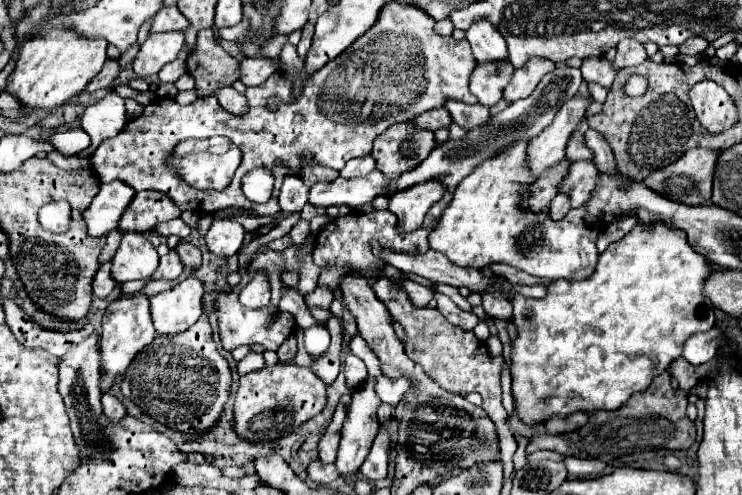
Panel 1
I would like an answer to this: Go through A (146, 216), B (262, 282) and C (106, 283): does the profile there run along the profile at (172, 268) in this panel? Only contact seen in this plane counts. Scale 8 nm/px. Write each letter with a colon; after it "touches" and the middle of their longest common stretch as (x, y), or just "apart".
A: apart
B: apart
C: apart

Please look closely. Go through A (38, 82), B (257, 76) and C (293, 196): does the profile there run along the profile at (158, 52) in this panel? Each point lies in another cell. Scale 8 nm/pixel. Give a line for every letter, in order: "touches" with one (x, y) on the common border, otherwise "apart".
A: apart
B: apart
C: apart

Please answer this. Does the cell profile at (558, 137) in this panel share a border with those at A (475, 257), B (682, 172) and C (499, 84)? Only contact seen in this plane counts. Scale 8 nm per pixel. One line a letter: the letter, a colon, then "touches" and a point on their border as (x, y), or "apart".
A: touches (525, 161)
B: apart
C: apart

